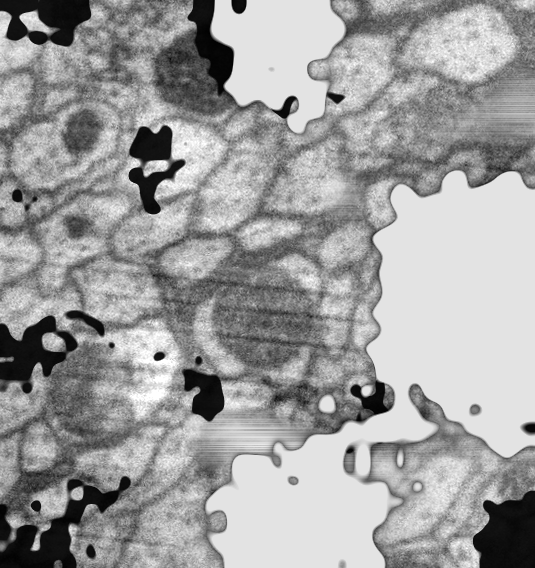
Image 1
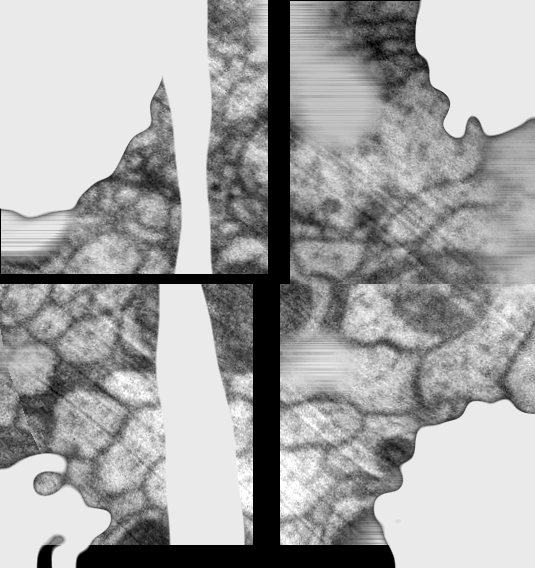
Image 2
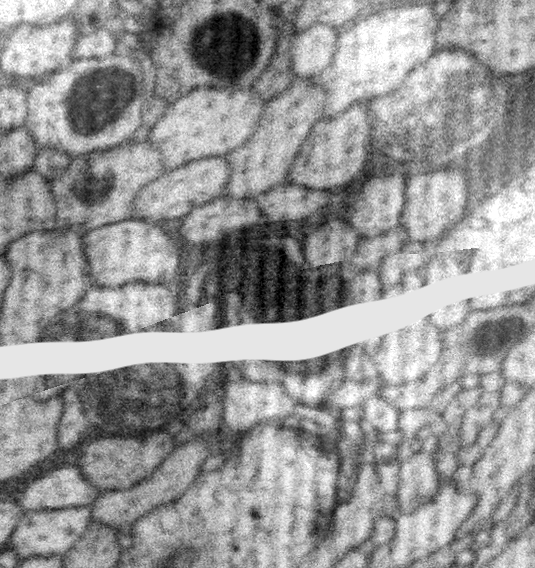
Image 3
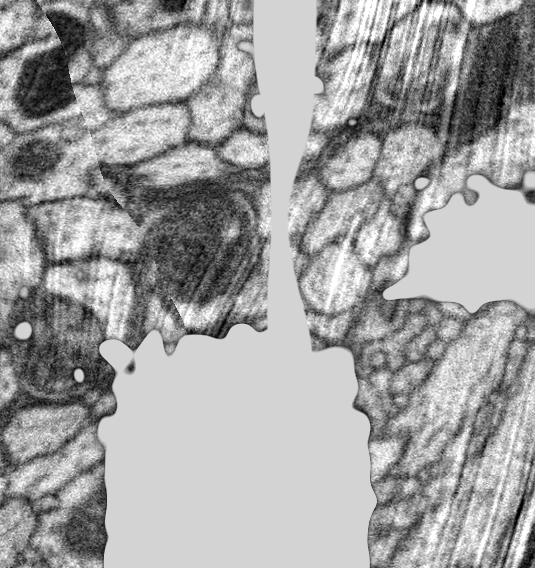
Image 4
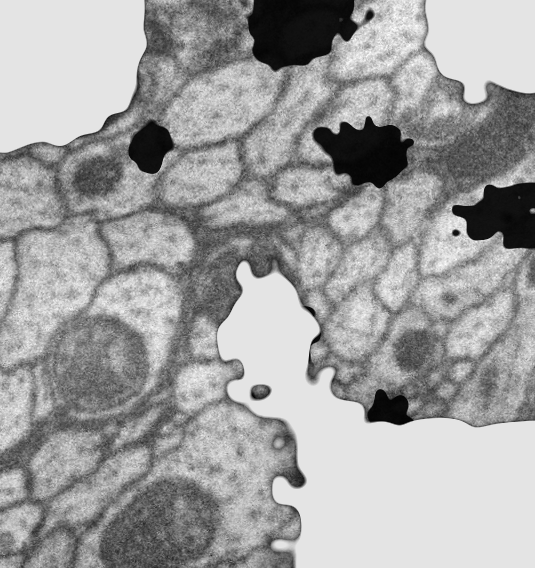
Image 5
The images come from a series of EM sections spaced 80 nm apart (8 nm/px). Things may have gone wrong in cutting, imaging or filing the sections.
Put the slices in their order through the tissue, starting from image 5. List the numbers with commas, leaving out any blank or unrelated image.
5, 4, 3, 2, 1

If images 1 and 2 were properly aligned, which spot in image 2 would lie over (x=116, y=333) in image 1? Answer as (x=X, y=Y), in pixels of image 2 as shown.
(x=399, y=334)

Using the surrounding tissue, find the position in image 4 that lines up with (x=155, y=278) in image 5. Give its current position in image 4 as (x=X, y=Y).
(x=108, y=262)

